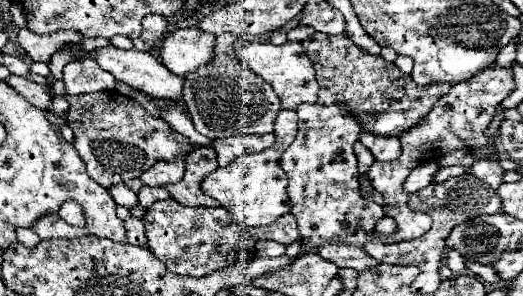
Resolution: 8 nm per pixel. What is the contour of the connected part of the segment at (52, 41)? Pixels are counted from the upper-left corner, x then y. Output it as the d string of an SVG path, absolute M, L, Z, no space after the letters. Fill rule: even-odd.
M27 27L18 32L18 42L34 62L49 63L51 56L68 43L79 43L82 34L73 30L60 30L50 34L37 35Z

